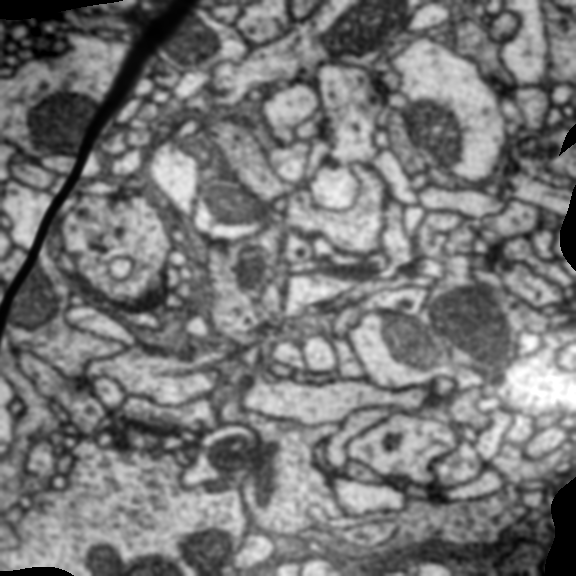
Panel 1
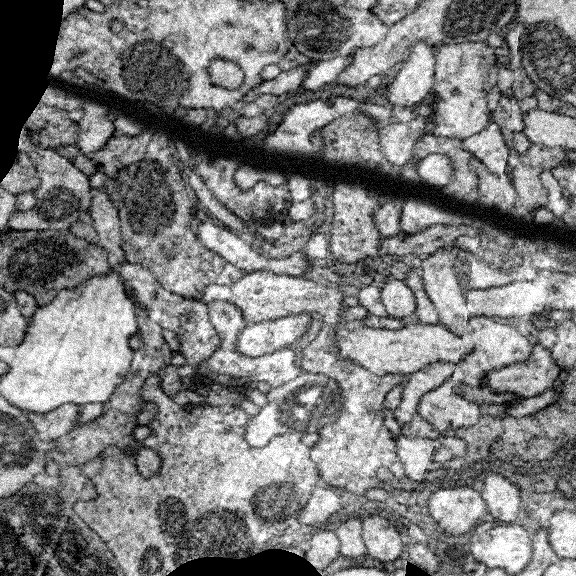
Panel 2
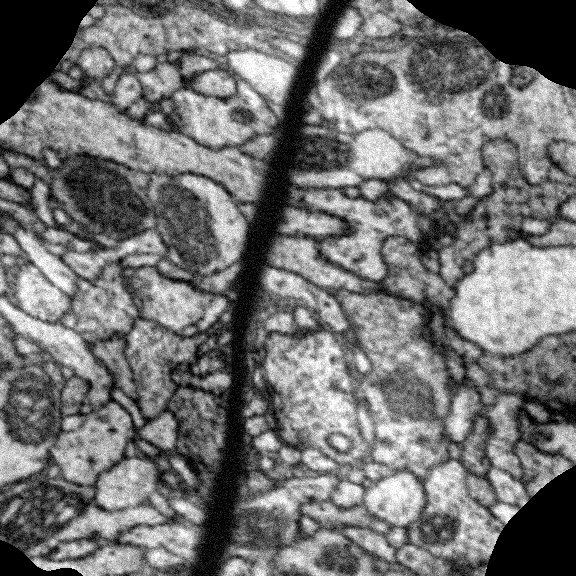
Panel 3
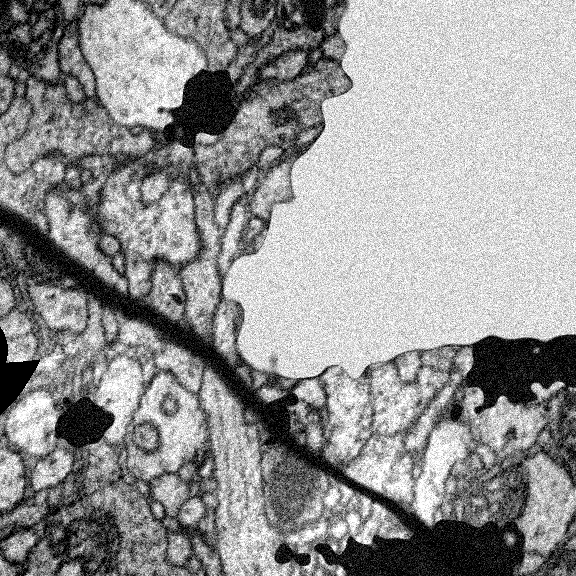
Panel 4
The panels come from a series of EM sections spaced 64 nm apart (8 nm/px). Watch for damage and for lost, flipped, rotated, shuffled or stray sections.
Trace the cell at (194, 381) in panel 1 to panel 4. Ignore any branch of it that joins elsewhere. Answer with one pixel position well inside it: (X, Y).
(167, 302)

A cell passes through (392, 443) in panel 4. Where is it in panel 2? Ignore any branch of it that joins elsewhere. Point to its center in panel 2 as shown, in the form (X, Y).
(525, 171)

